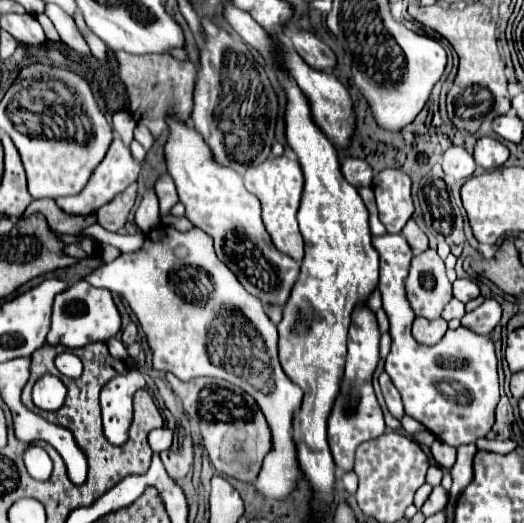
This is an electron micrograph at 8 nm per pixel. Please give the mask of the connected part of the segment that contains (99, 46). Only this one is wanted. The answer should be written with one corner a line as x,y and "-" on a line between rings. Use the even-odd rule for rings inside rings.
84,33
86,35
86,43
88,43
88,47
90,47
90,51
92,51
92,55
98,59
98,61
106,61
108,57
106,57
106,53
108,53
108,47
106,47
106,43
104,41
100,41
94,33

